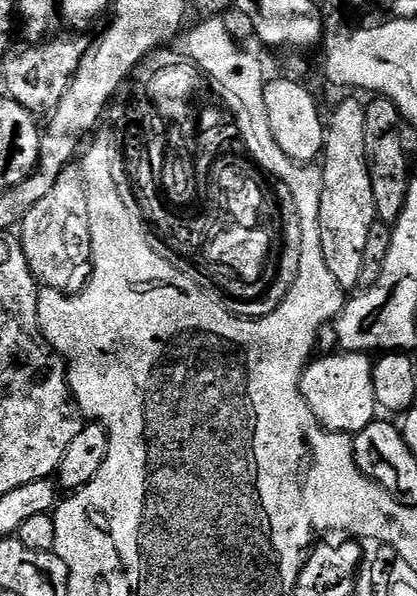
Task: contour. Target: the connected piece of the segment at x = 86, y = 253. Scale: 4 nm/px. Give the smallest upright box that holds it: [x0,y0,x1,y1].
[19,165,93,295]

